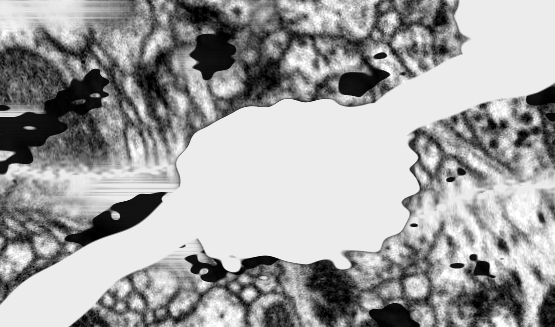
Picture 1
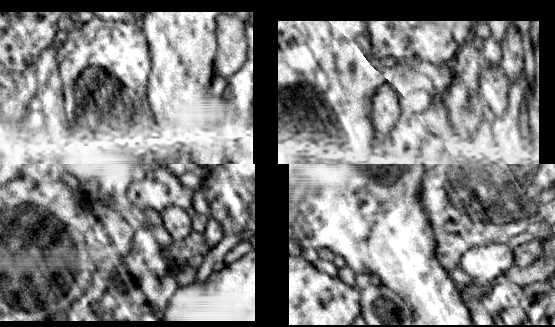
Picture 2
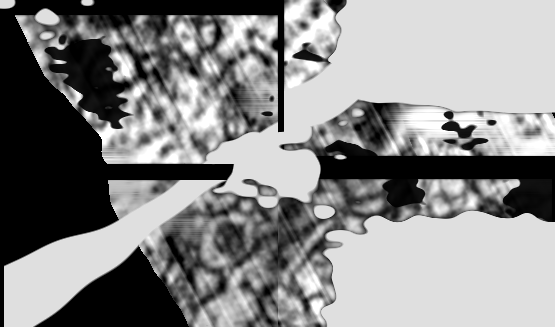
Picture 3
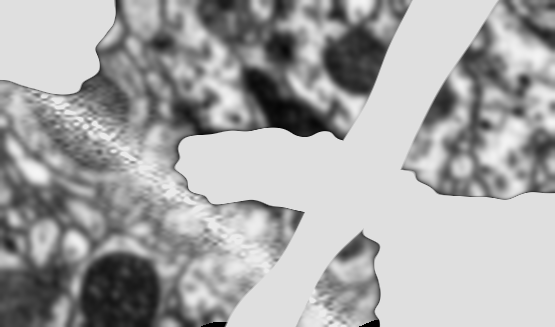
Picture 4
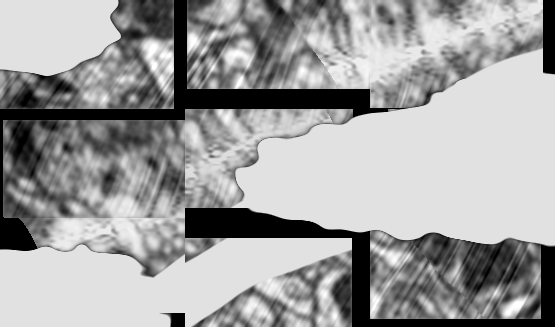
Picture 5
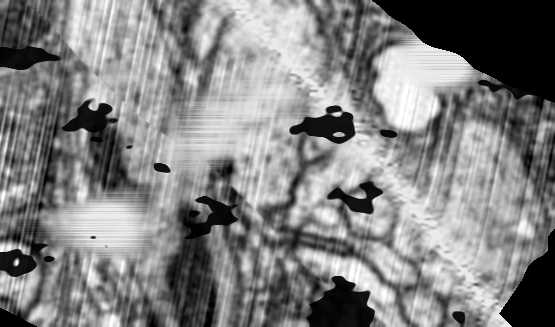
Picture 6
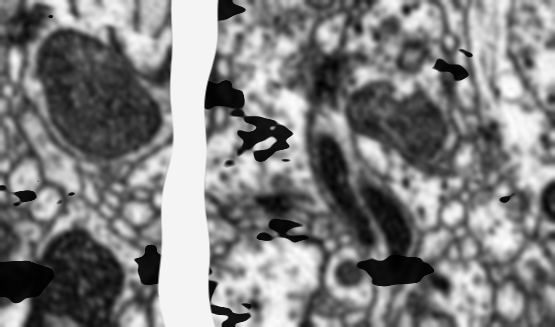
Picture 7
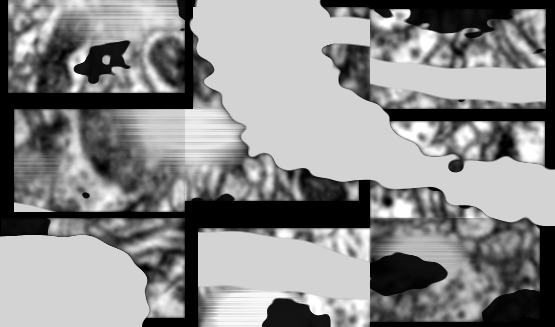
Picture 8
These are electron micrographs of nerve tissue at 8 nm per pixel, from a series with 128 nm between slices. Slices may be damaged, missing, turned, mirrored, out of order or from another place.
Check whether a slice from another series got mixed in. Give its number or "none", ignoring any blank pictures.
6

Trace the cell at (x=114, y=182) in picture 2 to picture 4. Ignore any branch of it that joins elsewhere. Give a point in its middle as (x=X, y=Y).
(x=76, y=247)

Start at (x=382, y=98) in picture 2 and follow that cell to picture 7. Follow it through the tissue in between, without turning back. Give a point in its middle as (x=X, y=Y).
(x=329, y=35)

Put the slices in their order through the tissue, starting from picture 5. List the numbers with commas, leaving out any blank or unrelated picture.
5, 8, 1, 4, 7, 3, 2

